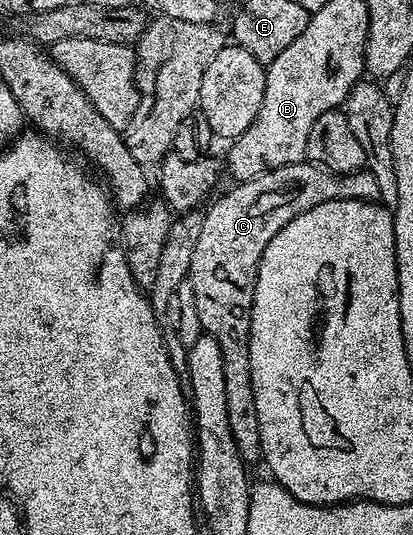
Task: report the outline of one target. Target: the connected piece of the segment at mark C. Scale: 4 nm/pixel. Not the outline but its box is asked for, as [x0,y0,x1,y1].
[188,161,380,465]

